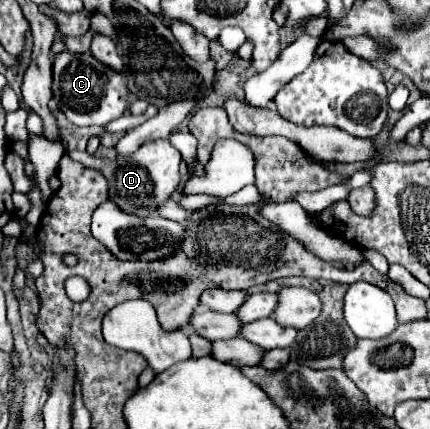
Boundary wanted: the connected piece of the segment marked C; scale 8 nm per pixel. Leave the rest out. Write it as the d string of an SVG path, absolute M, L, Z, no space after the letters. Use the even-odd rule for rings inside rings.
M61 51L53 59L53 101L65 113L73 125L107 125L125 115L129 109L129 89L121 73L107 69L107 65L95 61L91 53L67 53Z

